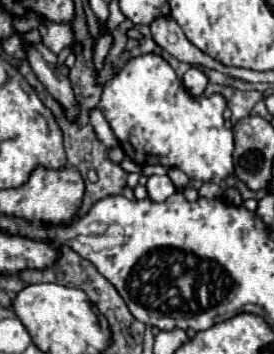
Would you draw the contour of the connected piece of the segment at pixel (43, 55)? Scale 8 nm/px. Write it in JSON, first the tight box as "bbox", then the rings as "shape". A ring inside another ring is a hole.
{"bbox":[24,43,78,121],"shape":[[[26,43],[24,45],[26,51],[26,59],[32,65],[36,77],[40,79],[40,83],[50,91],[50,95],[62,103],[62,107],[66,109],[66,115],[70,121],[74,121],[78,117],[78,105],[74,101],[74,93],[70,87],[68,77],[58,69],[58,55],[52,53],[44,43]]]}

